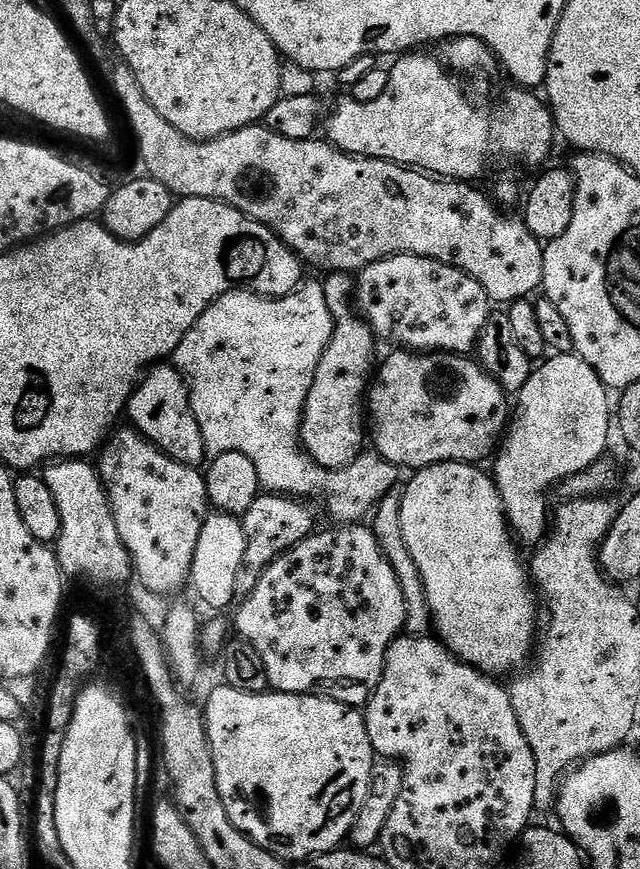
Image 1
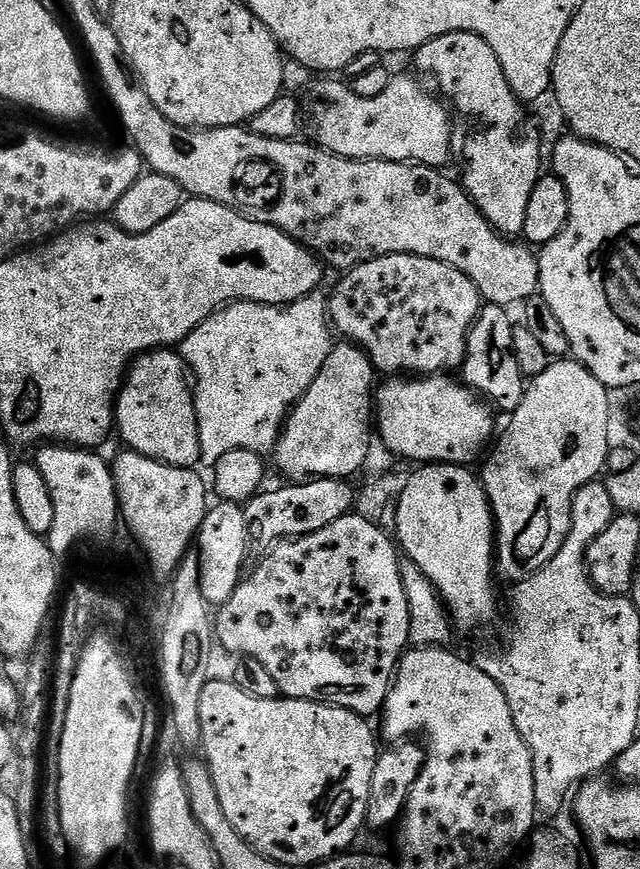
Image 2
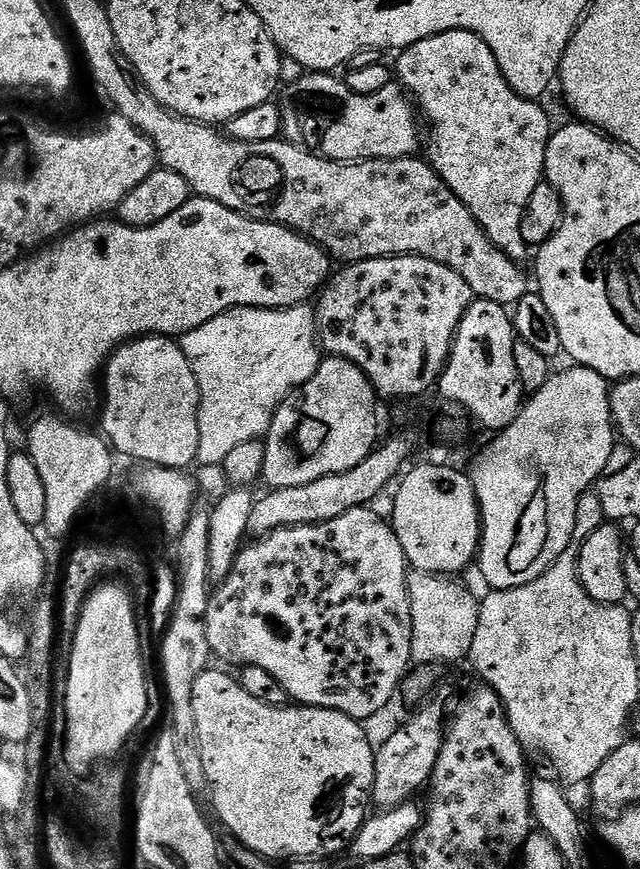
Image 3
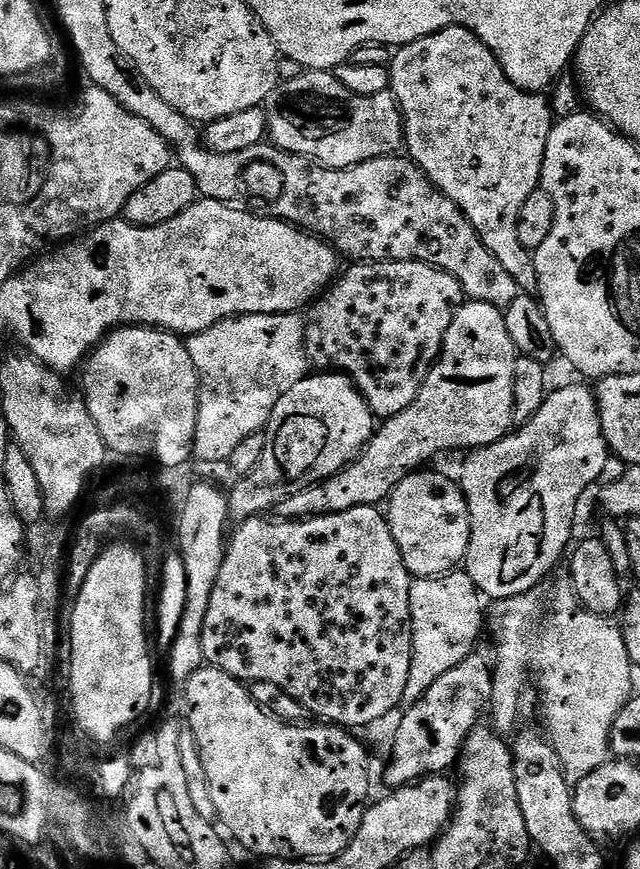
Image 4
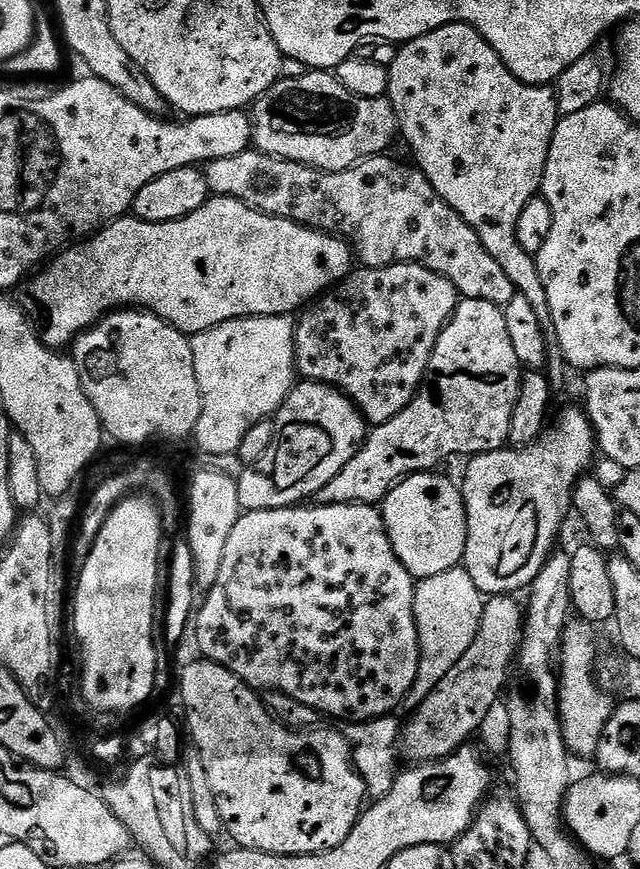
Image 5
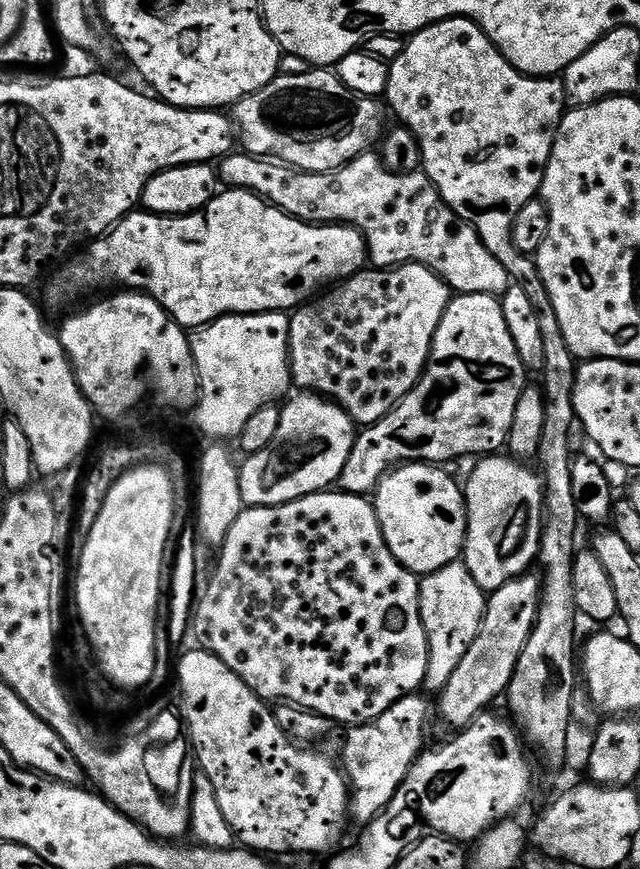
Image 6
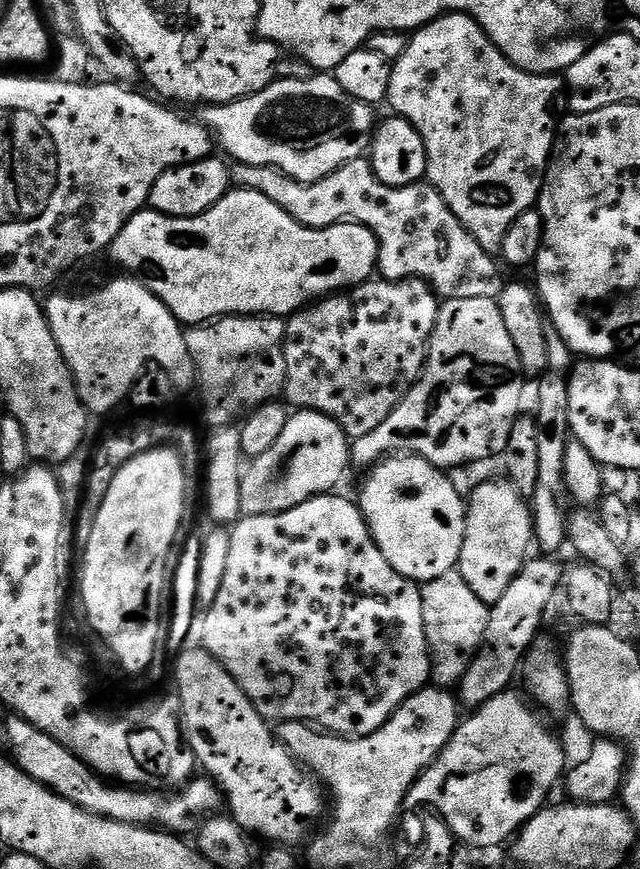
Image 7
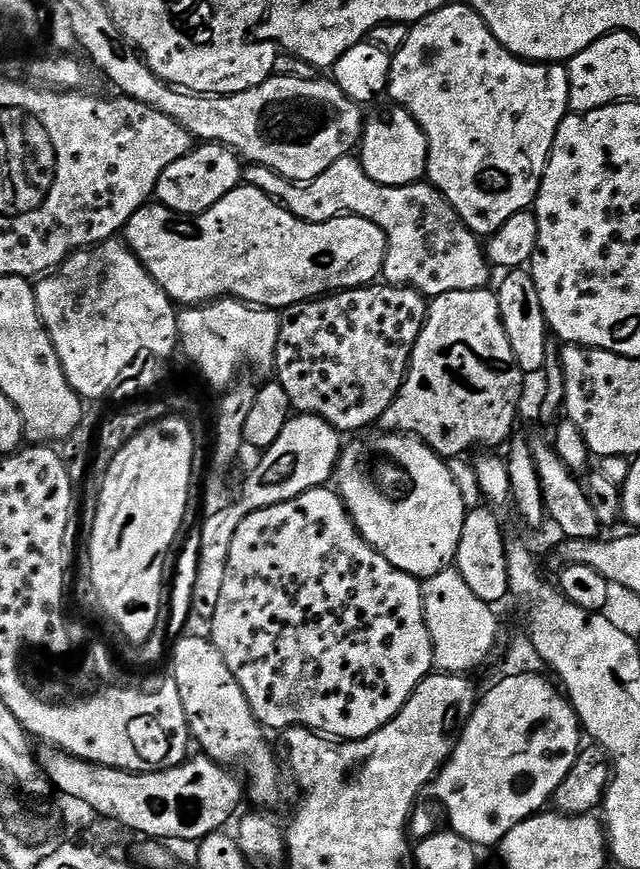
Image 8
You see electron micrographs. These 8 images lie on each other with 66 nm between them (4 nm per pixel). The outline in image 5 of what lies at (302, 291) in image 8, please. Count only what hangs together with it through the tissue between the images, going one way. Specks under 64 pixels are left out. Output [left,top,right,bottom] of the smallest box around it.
[22,195,354,350]

